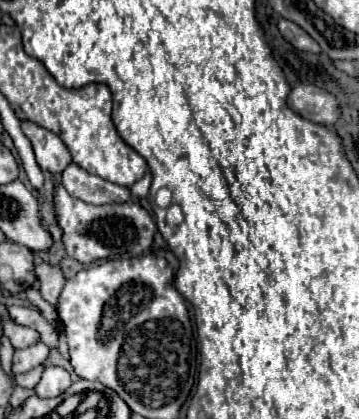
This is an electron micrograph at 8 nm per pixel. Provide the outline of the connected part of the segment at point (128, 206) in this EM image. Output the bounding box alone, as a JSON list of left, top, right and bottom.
[53,184,157,264]

